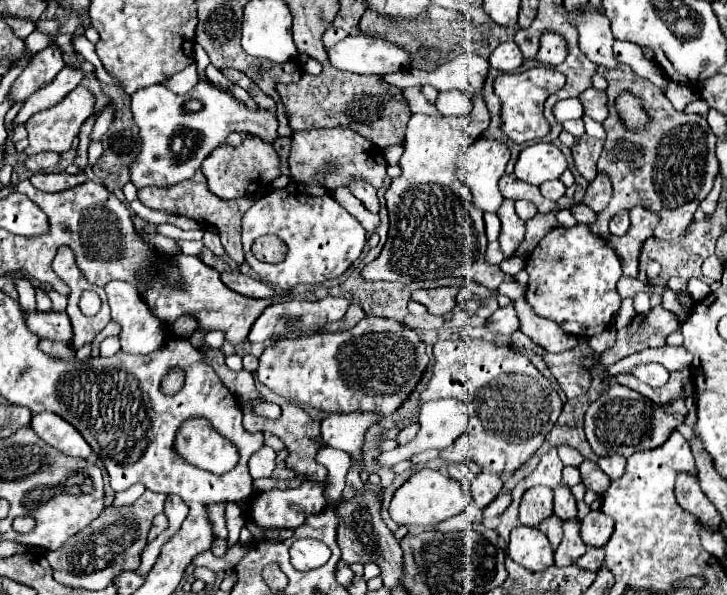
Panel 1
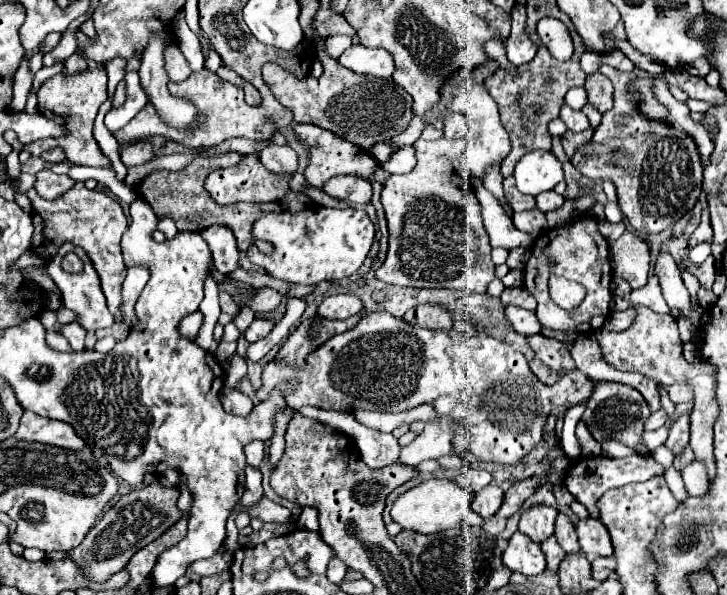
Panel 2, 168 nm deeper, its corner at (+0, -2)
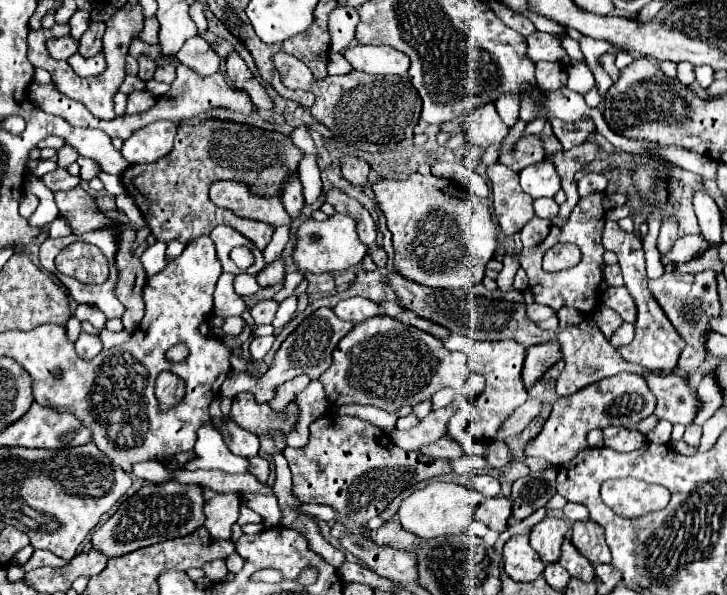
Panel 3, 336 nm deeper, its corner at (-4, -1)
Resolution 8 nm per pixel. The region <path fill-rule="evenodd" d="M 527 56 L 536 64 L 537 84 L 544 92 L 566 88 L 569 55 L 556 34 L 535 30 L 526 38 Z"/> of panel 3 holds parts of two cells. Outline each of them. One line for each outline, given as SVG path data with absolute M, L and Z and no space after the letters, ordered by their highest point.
M535 30L533 34L526 38L527 56L535 64L538 61L549 61L563 64L563 66L570 65L569 55L558 40L556 34L542 33Z
M538 61L535 77L537 84L544 92L566 88L568 82L568 66L561 63Z

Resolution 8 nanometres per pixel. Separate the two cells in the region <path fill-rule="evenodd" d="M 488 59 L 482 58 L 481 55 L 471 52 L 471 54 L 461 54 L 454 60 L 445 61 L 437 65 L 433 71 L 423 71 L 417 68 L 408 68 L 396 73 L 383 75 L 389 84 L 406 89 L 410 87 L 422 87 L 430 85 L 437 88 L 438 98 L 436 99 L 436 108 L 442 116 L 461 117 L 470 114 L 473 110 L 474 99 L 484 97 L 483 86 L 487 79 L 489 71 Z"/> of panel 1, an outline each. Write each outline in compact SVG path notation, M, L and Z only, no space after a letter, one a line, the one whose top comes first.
M471 52L471 54L461 54L454 60L445 61L444 63L437 65L433 71L423 71L417 68L408 68L398 71L396 73L389 73L383 75L389 84L406 89L410 87L422 87L423 85L430 85L437 88L437 91L459 91L468 95L468 98L472 101L478 97L484 97L483 86L485 79L487 79L489 71L488 59L482 58L481 55Z
M439 91L436 99L436 108L442 116L461 117L470 114L474 101L467 94L459 91Z

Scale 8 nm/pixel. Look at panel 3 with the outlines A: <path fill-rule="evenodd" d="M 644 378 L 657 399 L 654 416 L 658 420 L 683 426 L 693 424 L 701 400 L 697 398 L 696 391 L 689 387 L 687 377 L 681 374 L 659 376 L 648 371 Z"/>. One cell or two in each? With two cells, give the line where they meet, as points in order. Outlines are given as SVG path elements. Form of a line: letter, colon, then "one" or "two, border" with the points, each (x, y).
A: one

